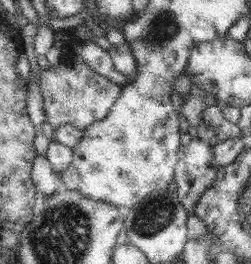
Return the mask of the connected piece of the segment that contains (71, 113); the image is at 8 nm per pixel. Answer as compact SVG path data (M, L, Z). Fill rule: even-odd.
M63 53L58 66L41 70L40 89L44 96L46 122L51 124L55 132L59 126L66 124L72 124L84 131L110 113L121 96L123 86L97 74L89 64L73 53Z

